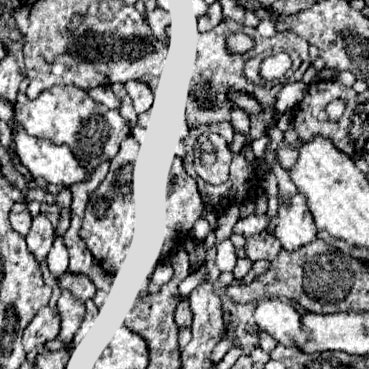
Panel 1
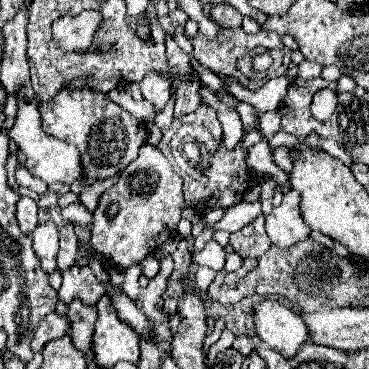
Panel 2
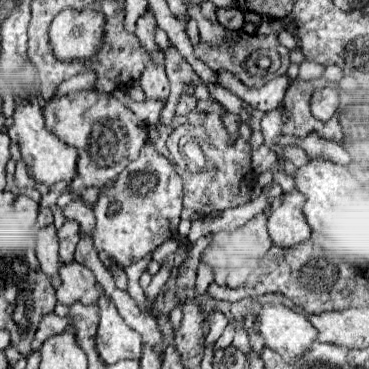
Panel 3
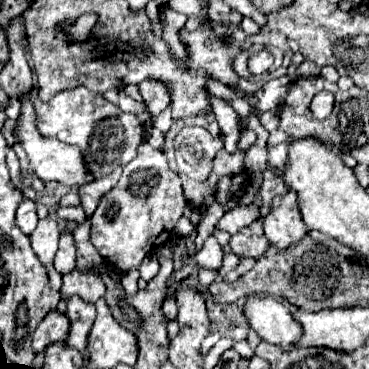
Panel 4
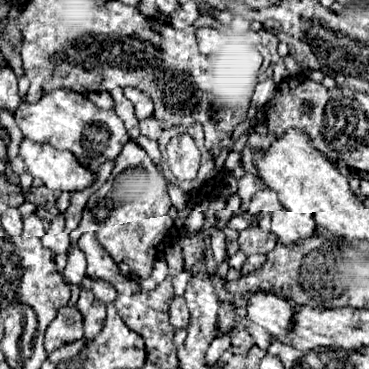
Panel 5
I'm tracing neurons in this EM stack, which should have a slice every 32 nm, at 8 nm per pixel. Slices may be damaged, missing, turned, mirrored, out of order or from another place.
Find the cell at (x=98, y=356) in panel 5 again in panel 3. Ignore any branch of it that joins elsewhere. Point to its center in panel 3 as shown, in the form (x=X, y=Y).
(x=116, y=341)

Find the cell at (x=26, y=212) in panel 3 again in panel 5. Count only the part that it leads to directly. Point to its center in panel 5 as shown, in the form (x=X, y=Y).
(x=11, y=219)

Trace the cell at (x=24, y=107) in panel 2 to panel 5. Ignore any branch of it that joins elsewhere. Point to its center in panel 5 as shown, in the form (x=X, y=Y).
(x=58, y=170)

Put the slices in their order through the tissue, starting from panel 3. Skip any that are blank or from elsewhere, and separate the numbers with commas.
3, 2, 4, 1, 5

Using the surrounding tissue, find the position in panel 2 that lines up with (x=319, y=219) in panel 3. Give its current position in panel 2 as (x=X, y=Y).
(x=319, y=219)

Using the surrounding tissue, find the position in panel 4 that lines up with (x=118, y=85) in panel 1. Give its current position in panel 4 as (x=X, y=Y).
(x=130, y=88)

